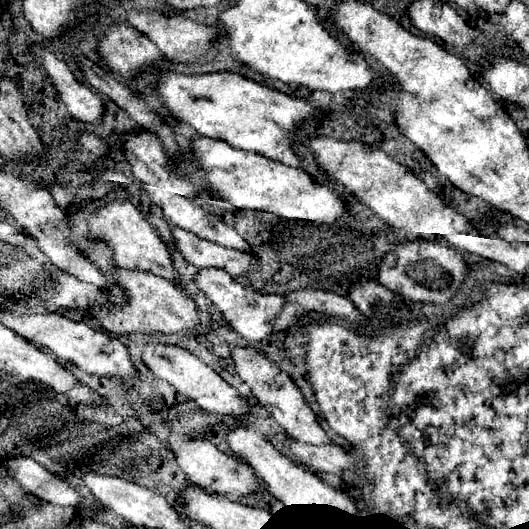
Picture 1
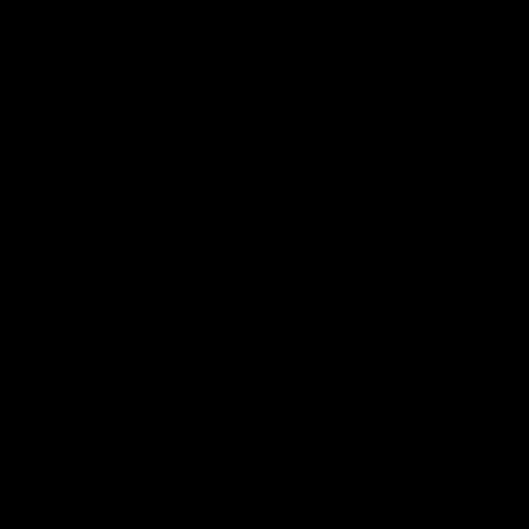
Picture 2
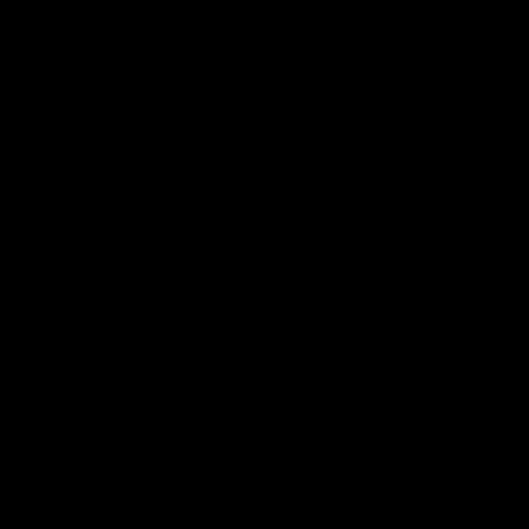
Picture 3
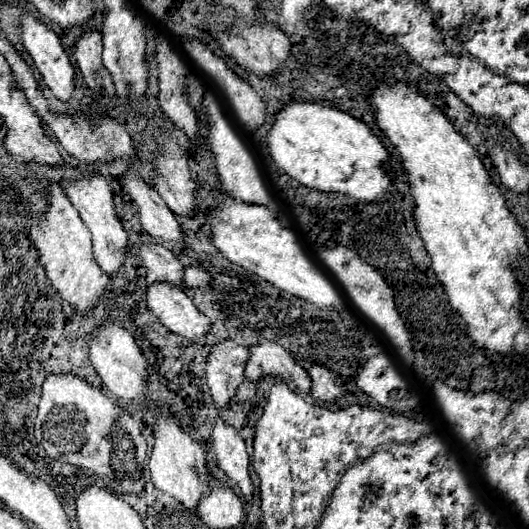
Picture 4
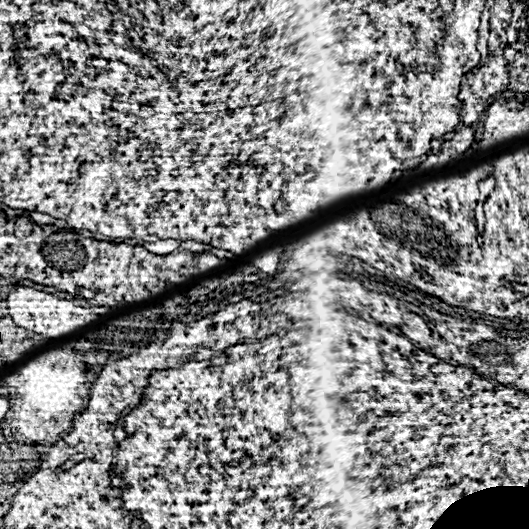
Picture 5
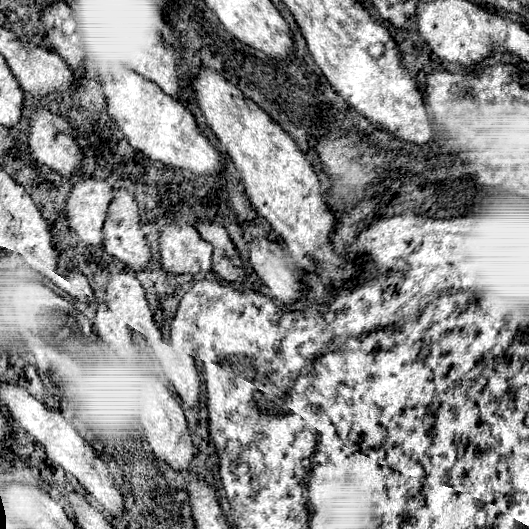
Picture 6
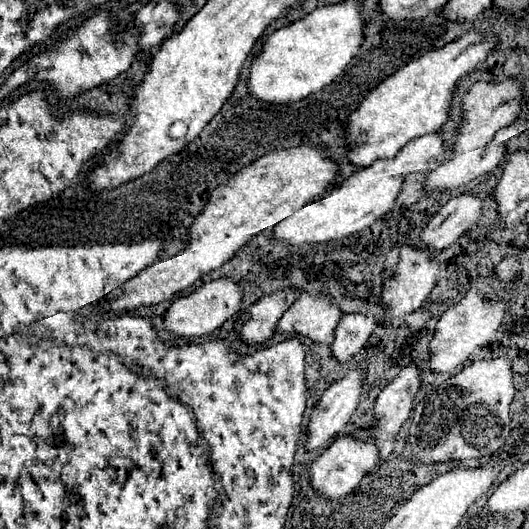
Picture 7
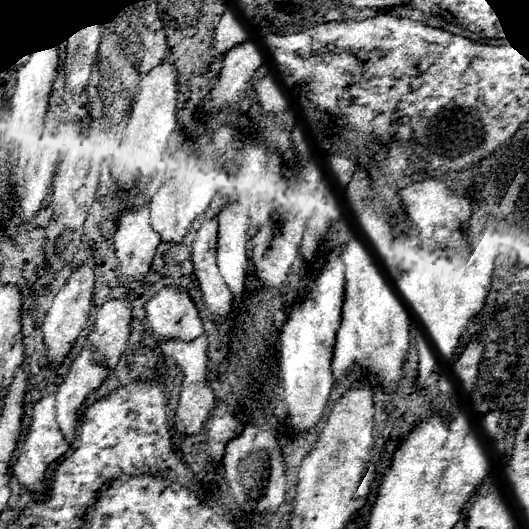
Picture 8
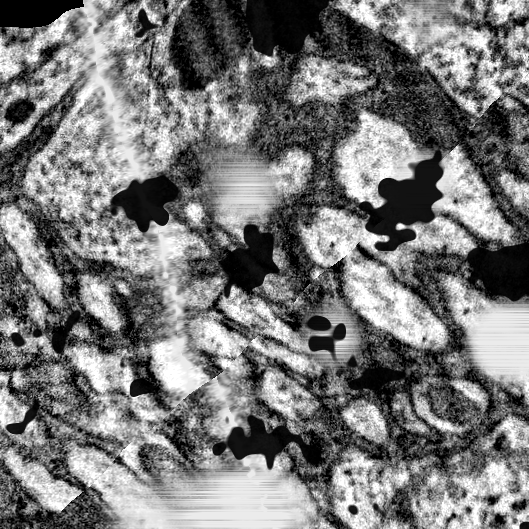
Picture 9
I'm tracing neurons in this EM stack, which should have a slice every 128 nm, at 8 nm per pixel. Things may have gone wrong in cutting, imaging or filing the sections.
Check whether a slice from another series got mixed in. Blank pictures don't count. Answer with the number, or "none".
5

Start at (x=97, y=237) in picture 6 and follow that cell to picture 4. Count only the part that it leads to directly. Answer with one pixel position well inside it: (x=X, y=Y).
(x=169, y=303)

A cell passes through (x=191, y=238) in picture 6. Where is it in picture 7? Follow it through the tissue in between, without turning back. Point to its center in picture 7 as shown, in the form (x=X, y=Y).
(x=313, y=317)

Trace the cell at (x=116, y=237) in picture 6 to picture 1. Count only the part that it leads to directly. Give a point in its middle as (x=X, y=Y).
(x=253, y=367)

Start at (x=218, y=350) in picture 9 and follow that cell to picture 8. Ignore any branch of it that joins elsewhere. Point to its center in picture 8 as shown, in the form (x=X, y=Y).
(x=231, y=260)

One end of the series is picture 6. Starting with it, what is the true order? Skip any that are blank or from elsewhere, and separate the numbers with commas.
6, 7, 4, 1, 8, 9

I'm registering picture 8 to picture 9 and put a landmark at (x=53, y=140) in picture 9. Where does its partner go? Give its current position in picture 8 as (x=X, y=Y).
(x=299, y=29)

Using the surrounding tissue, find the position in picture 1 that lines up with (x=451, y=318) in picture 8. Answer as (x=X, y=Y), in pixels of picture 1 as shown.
(x=344, y=48)

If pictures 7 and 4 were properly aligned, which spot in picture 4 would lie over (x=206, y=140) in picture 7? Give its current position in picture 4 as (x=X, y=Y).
(x=403, y=234)

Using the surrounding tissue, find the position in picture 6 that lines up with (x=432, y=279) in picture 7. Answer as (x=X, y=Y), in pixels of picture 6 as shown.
(x=86, y=220)

